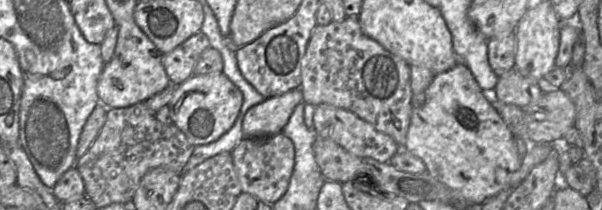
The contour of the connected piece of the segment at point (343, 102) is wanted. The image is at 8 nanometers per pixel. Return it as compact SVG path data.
M358 17L316 25L301 65L303 102L314 107L328 104L356 114L403 147L412 113L410 65L366 36Z

